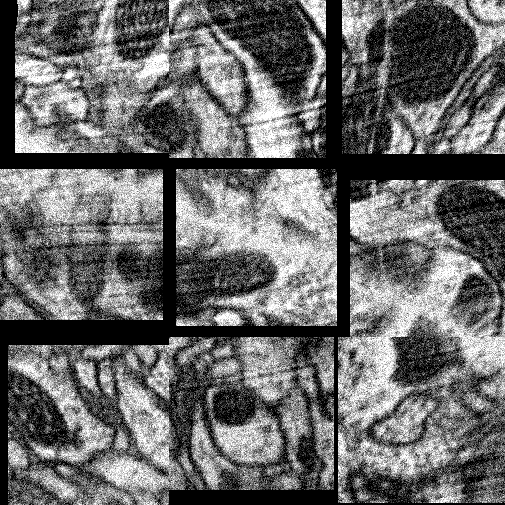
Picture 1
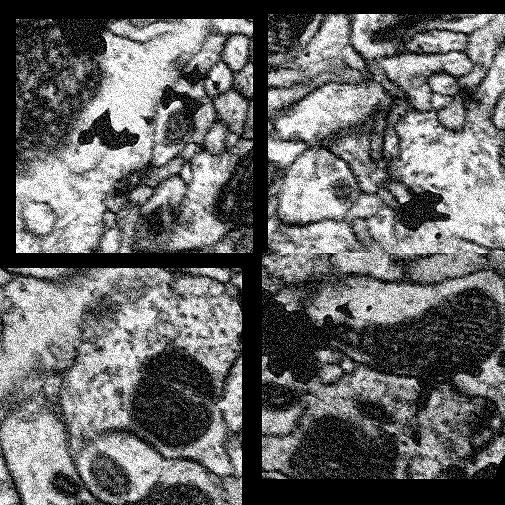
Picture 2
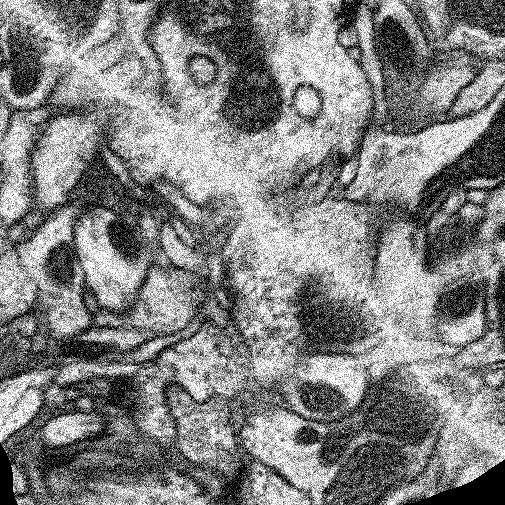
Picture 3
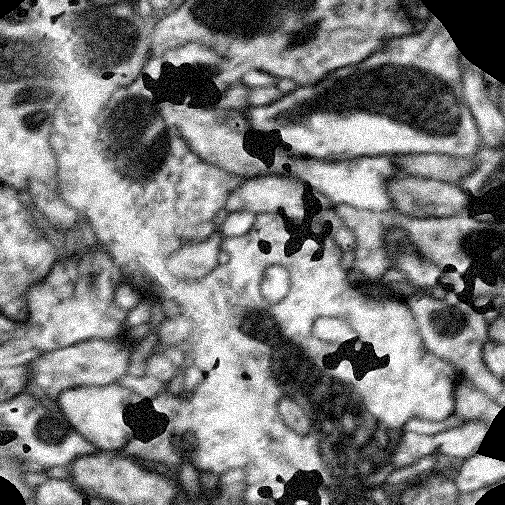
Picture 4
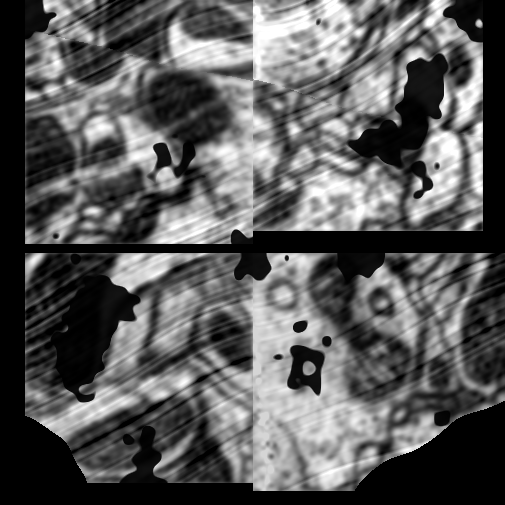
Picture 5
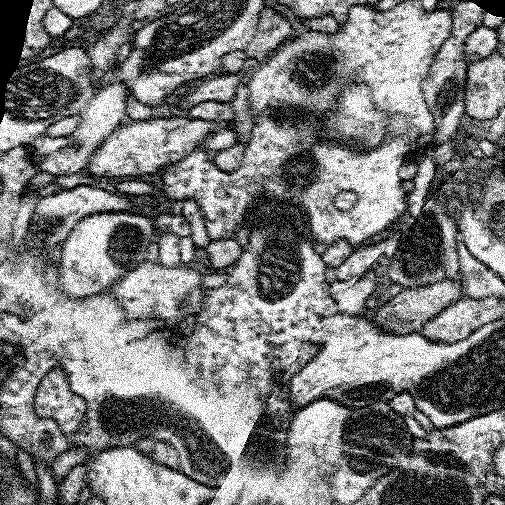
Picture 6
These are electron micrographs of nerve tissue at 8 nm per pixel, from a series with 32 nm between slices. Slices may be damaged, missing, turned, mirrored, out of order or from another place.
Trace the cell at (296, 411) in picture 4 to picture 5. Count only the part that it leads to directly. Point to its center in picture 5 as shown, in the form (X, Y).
(381, 302)

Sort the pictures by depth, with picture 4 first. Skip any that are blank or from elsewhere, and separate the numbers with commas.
4, 2, 3, 5, 6, 1

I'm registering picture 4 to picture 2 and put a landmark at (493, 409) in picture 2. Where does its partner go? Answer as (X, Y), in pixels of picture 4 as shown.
(423, 20)

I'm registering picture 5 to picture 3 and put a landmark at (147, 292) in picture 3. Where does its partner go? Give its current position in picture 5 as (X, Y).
(390, 85)

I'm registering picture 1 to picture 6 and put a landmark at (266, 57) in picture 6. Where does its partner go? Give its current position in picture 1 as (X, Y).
(41, 313)

